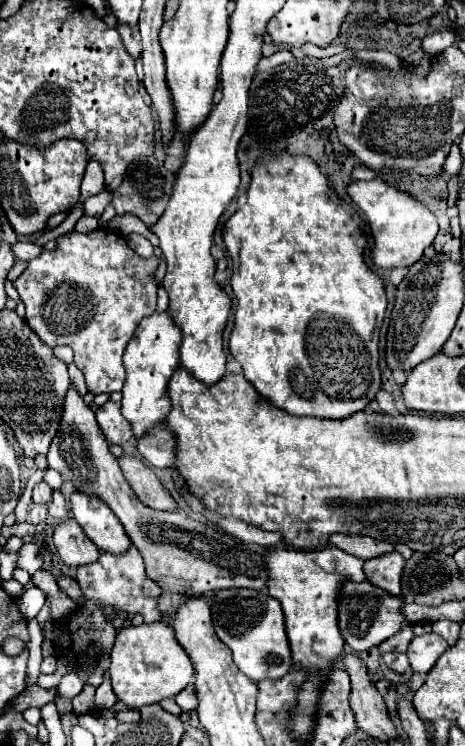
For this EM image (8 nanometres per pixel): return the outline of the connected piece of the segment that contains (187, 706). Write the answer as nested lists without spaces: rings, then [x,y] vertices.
[[[188,685],[188,689],[180,691],[176,695],[176,703],[180,705],[182,711],[194,711],[198,707],[198,697],[196,697],[196,687]]]

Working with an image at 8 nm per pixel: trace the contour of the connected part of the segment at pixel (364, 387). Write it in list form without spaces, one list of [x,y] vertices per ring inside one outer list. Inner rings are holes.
[[[280,153],[278,159],[262,159],[264,164],[256,164],[252,170],[250,189],[248,189],[248,205],[238,209],[224,227],[224,245],[234,263],[232,289],[238,299],[234,331],[230,333],[230,355],[244,365],[244,377],[252,383],[260,397],[272,403],[278,409],[284,409],[292,415],[312,415],[320,419],[346,419],[358,411],[364,411],[370,401],[376,399],[380,391],[380,367],[378,367],[378,333],[384,321],[386,311],[386,291],[384,281],[364,263],[364,249],[368,247],[368,239],[364,229],[334,201],[328,197],[328,179],[320,173],[318,165],[310,157],[288,157],[288,153]]]

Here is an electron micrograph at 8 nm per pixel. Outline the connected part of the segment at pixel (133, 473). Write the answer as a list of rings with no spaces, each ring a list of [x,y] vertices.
[[[122,455],[118,459],[118,463],[122,467],[124,479],[128,481],[130,489],[144,505],[148,505],[150,509],[156,509],[156,511],[170,511],[170,513],[178,511],[172,495],[164,489],[164,485],[156,477],[156,473],[142,459]]]

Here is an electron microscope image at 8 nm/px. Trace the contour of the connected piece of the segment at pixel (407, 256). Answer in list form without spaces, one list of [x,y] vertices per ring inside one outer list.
[[[380,179],[352,181],[346,187],[346,191],[352,197],[352,201],[366,213],[366,219],[374,235],[372,259],[378,267],[410,267],[422,257],[424,249],[432,245],[438,233],[438,221],[434,213],[418,199],[414,199],[410,193],[400,191]]]

